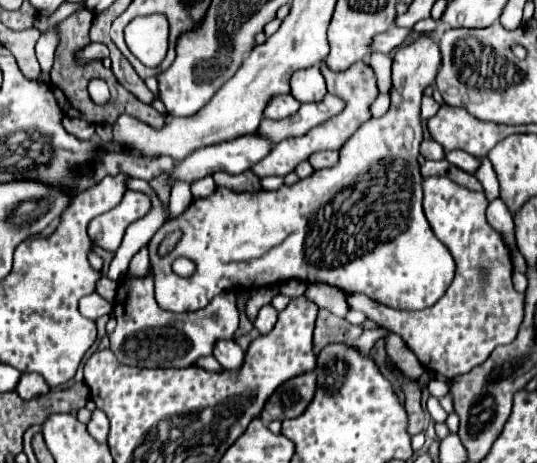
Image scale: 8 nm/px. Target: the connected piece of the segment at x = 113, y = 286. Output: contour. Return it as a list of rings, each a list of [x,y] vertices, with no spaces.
[[[102,275],[102,278],[96,284],[96,292],[110,302],[114,301],[117,288],[118,283],[110,280],[105,275]]]

